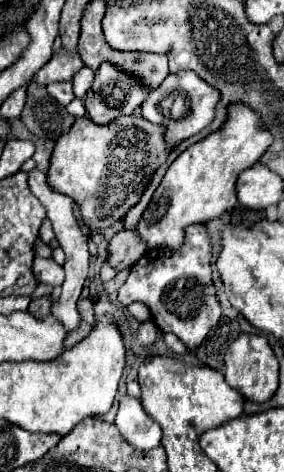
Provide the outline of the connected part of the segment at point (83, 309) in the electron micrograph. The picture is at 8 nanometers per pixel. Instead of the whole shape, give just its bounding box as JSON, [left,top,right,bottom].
[78,298,94,324]

